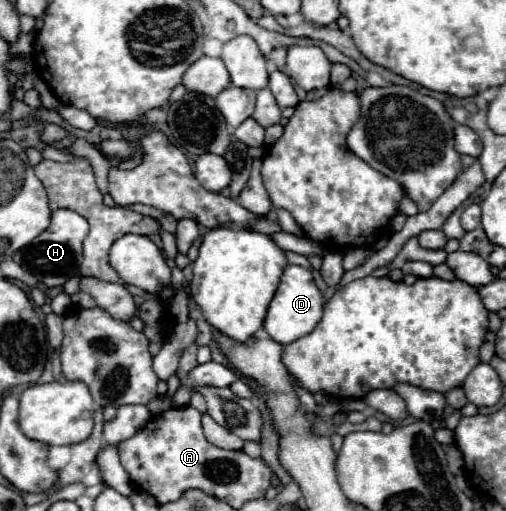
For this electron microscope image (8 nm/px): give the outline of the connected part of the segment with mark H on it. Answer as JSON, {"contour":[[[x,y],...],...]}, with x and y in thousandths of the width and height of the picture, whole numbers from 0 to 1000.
{"contour":[[[111,409],[103,413],[99,444],[55,479],[55,491],[47,483],[36,495],[36,511],[47,526],[55,523],[55,534],[63,534],[95,566],[123,562],[138,542],[154,538],[154,523],[162,507],[162,472],[170,460],[174,460],[174,432],[162,421],[138,409]]]}

